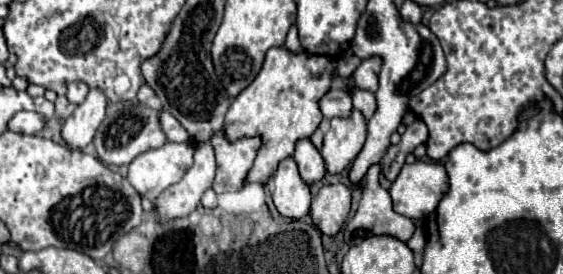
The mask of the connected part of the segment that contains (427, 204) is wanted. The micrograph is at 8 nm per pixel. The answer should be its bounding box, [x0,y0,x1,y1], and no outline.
[389,161,445,221]

